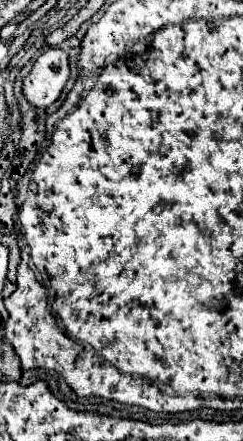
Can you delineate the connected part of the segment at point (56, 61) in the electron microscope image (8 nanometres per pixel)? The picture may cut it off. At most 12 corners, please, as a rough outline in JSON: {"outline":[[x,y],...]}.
{"outline":[[51,47],[23,79],[31,105],[49,107],[69,75],[67,53]]}

